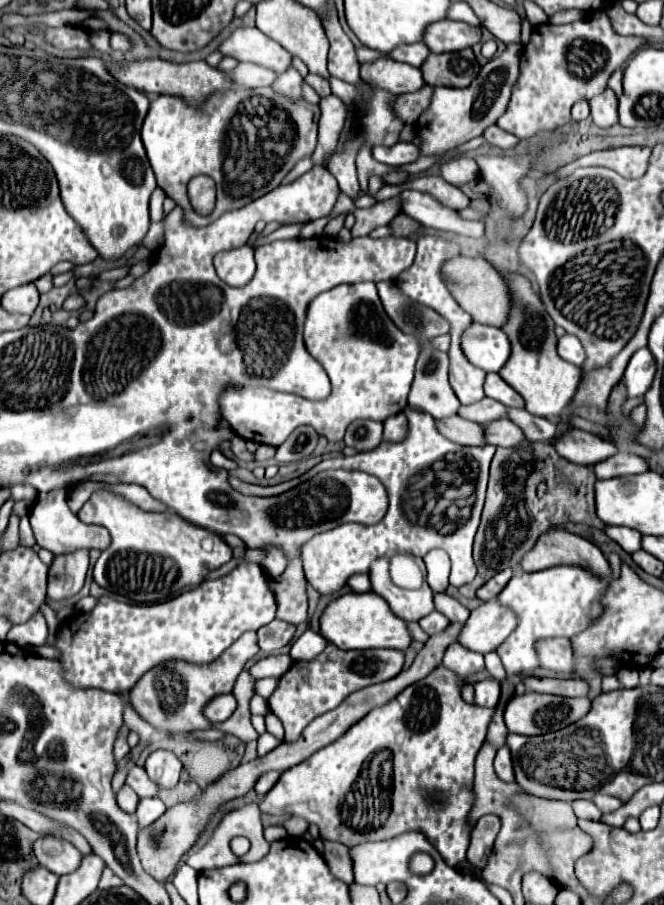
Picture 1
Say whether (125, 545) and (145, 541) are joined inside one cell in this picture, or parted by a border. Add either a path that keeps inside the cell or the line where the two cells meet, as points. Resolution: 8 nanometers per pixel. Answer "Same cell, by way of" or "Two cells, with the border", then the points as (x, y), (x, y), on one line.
Same cell, by way of (134, 540)

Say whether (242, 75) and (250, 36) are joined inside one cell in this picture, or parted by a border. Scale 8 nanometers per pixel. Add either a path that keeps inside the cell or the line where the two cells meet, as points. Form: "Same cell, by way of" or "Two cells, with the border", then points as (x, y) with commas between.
Two cells, with the border (239, 62), (253, 63), (271, 69), (271, 71), (274, 71), (274, 73), (278, 74)

